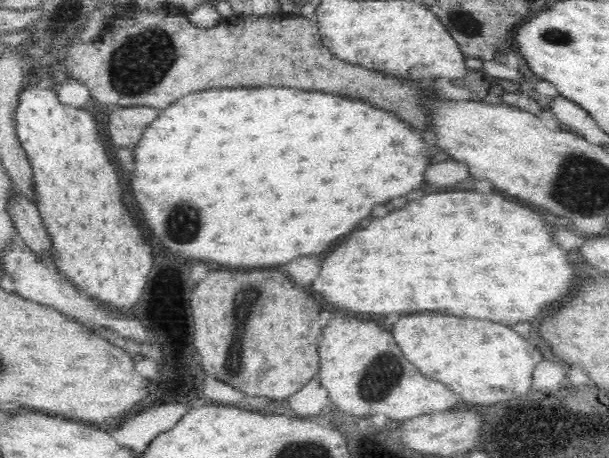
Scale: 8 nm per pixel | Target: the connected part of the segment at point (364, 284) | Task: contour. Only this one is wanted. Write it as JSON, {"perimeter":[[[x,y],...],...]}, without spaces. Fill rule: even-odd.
{"perimeter":[[[456,191],[456,193],[430,193],[430,195],[426,195],[418,201],[410,201],[408,205],[404,205],[404,209],[398,209],[398,211],[386,215],[384,219],[372,219],[372,223],[366,229],[358,229],[358,231],[350,233],[348,237],[344,237],[342,243],[324,259],[322,271],[320,271],[318,279],[312,281],[309,291],[314,289],[316,293],[322,293],[324,297],[328,297],[326,301],[332,303],[334,307],[338,305],[338,311],[372,313],[372,315],[396,313],[396,311],[398,313],[444,311],[444,314],[450,313],[450,315],[461,318],[489,319],[493,322],[512,326],[523,321],[531,322],[536,317],[540,317],[542,311],[546,311],[554,303],[559,305],[562,301],[565,301],[572,292],[572,285],[574,285],[576,279],[572,264],[568,263],[568,253],[558,243],[554,243],[552,225],[540,213],[534,213],[528,207],[516,205],[516,203],[508,201],[506,197],[502,197],[502,195]]]}

